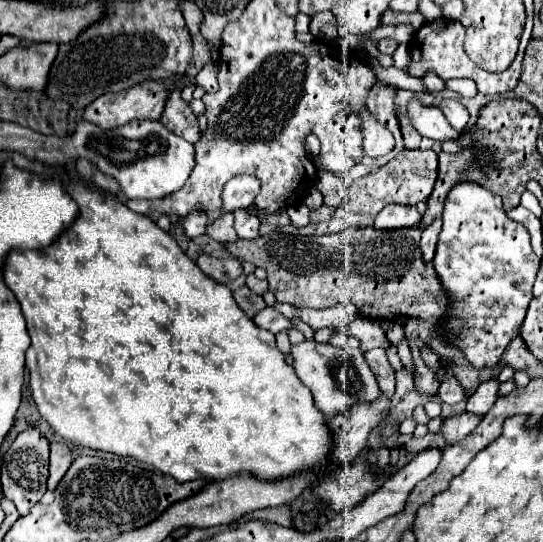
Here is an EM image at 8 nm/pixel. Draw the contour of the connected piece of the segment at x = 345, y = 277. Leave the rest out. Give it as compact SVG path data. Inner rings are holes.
M425 222L413 226L413 228L399 228L399 230L375 230L373 226L369 228L347 228L341 230L339 234L329 234L329 236L289 236L283 232L271 232L265 238L255 238L255 240L235 240L231 244L225 244L225 248L235 256L237 260L251 262L255 266L261 266L267 270L269 278L269 290L275 294L279 302L295 304L301 308L329 308L341 302L353 302L359 310L361 316L371 318L371 320L391 320L399 322L405 328L405 338L409 340L411 352L415 356L415 386L419 392L425 394L435 394L438 392L440 383L435 378L435 372L425 366L419 348L423 344L431 346L437 354L445 354L449 366L453 368L455 378L461 382L461 386L473 394L479 382L485 382L491 378L487 370L471 370L451 346L447 346L439 338L439 330L435 330L435 324L431 324L431 318L439 322L443 318L443 306L447 306L447 296L443 294L443 288L439 286L439 280L435 274L431 274L431 262L423 262L419 254L419 238L421 232L425 230Z

